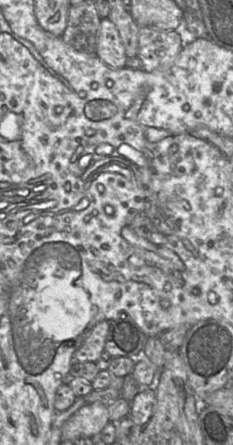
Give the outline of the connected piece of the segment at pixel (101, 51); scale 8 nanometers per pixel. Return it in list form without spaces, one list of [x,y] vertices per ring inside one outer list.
[[[102,18],[95,55],[111,68],[126,68],[126,52],[116,26],[109,18]]]

